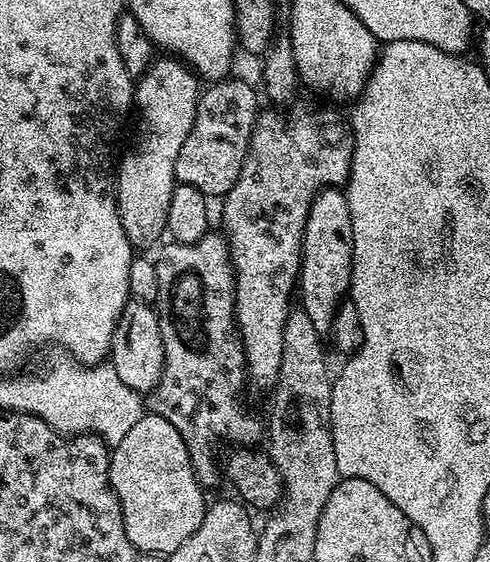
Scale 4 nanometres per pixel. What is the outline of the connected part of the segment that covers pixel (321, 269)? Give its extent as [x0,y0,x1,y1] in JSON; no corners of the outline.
[298,189,354,333]

